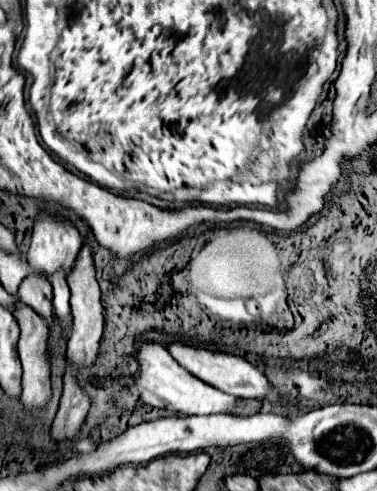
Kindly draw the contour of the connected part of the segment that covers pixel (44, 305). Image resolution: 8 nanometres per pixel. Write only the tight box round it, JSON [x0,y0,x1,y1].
[17,272,51,322]

